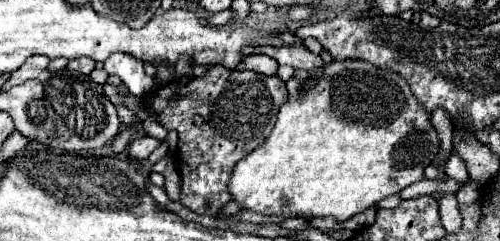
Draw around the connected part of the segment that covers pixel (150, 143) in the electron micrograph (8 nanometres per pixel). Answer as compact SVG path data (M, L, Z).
M142 136L138 140L132 140L128 144L128 158L132 158L132 160L144 160L144 158L150 156L150 152L156 146L160 146L160 140L150 138L150 136Z

